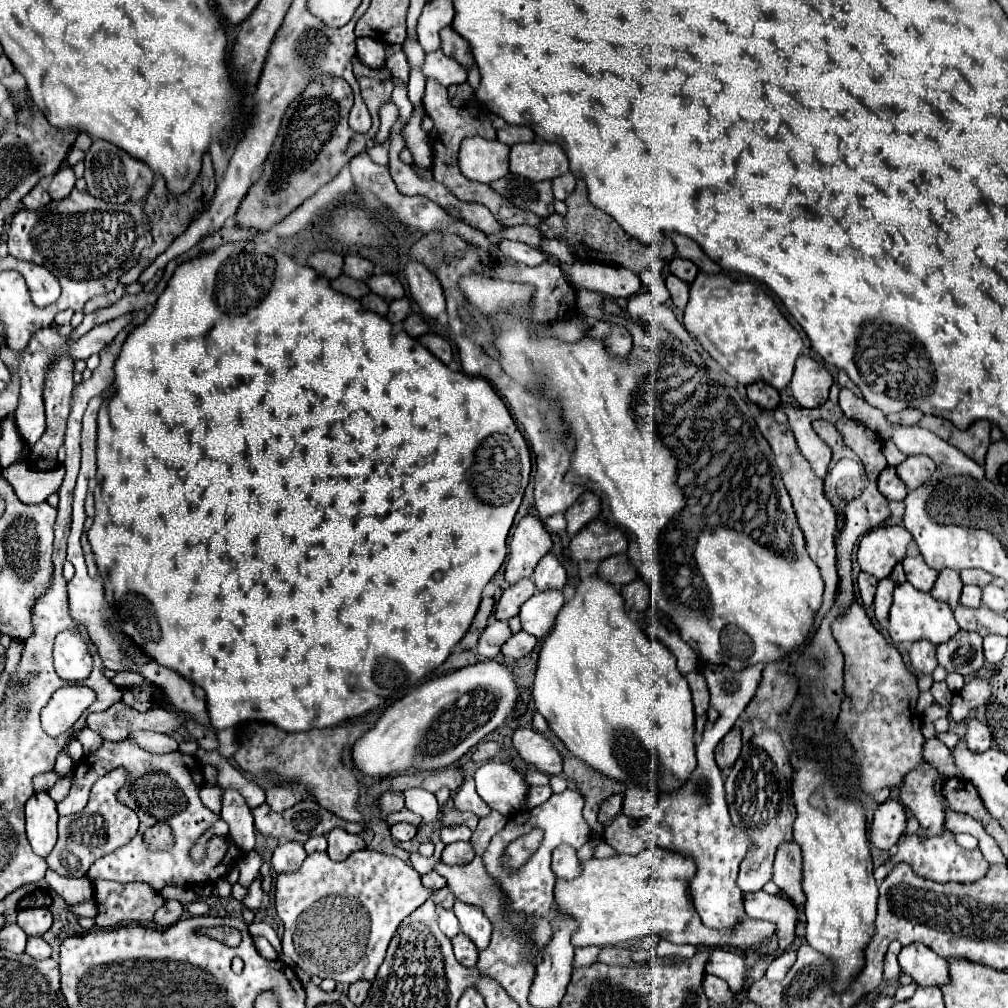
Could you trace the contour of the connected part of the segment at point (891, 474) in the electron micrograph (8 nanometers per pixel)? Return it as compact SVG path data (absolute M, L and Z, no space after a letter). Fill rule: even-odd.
M886 467L880 475L878 475L878 491L886 497L886 499L894 499L894 501L902 501L906 497L906 485L898 479L894 467Z

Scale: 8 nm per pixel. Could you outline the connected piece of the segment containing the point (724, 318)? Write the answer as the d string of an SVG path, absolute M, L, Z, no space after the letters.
M698 273L690 285L690 301L684 309L684 327L694 335L718 365L742 385L764 381L784 389L802 351L800 333L780 313L774 299L752 281L732 281L728 275Z

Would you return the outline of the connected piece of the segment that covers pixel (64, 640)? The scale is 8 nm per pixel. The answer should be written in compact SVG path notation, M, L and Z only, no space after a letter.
M76 629L56 635L54 641L54 667L56 673L66 681L86 679L92 671L92 657L88 653L82 635Z

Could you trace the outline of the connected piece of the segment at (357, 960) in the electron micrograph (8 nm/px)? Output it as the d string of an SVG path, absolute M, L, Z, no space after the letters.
M360 849L346 861L332 861L326 853L312 853L298 871L280 873L276 879L276 911L284 923L284 955L308 975L318 975L320 979L334 979L336 983L346 985L362 979L372 981L384 961L388 943L398 925L430 895L432 891L420 883L420 875L406 861L394 855Z

